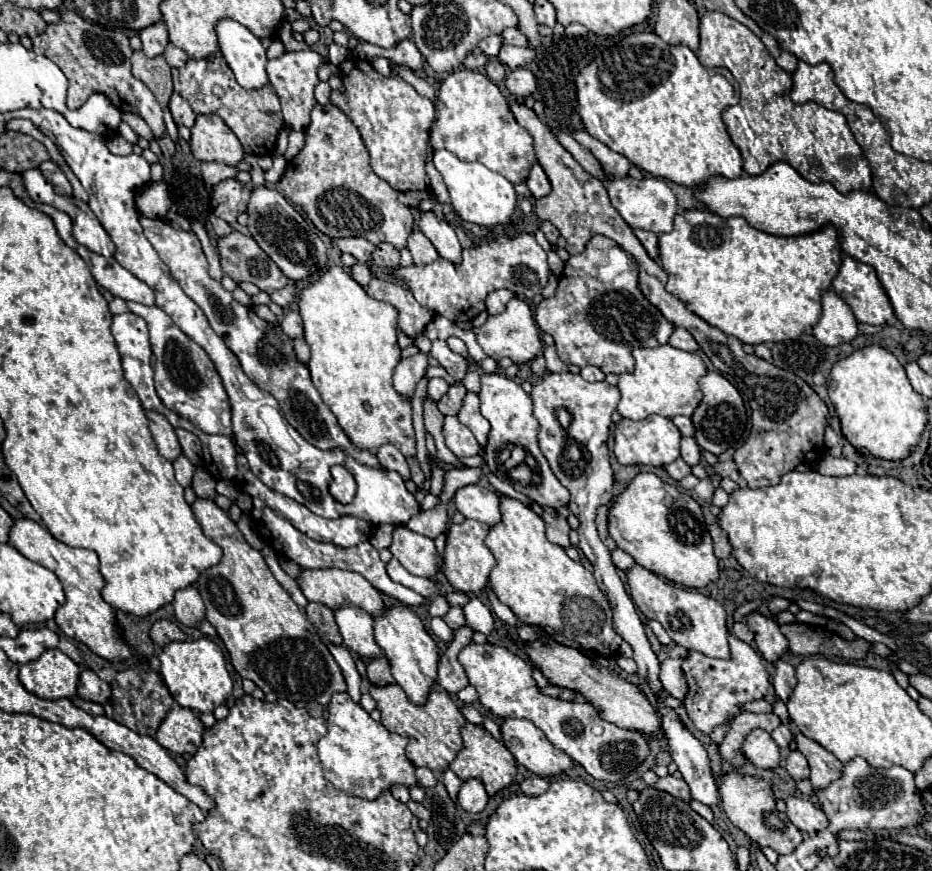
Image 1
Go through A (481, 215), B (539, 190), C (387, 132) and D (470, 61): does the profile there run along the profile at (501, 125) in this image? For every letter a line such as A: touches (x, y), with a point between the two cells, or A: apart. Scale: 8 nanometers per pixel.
A: touches (476, 161)
B: touches (529, 171)
C: touches (432, 123)
D: touches (472, 69)

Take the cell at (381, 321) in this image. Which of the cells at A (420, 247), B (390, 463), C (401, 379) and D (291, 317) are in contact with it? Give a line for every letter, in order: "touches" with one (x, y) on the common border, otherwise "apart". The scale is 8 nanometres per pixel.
A: apart
B: touches (391, 445)
C: touches (393, 384)
D: touches (301, 321)

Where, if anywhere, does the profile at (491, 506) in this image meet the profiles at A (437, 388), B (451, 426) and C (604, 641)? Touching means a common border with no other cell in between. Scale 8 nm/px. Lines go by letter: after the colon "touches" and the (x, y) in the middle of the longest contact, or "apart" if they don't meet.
A: apart
B: apart
C: touches (500, 512)

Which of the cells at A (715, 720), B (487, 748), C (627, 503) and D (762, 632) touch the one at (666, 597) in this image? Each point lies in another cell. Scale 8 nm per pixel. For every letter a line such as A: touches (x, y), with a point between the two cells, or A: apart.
A: touches (716, 657)
B: apart
C: touches (666, 579)
D: apart

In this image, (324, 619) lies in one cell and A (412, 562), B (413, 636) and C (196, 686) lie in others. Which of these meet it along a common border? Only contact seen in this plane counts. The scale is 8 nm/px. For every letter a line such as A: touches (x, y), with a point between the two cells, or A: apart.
A: apart
B: apart
C: apart

